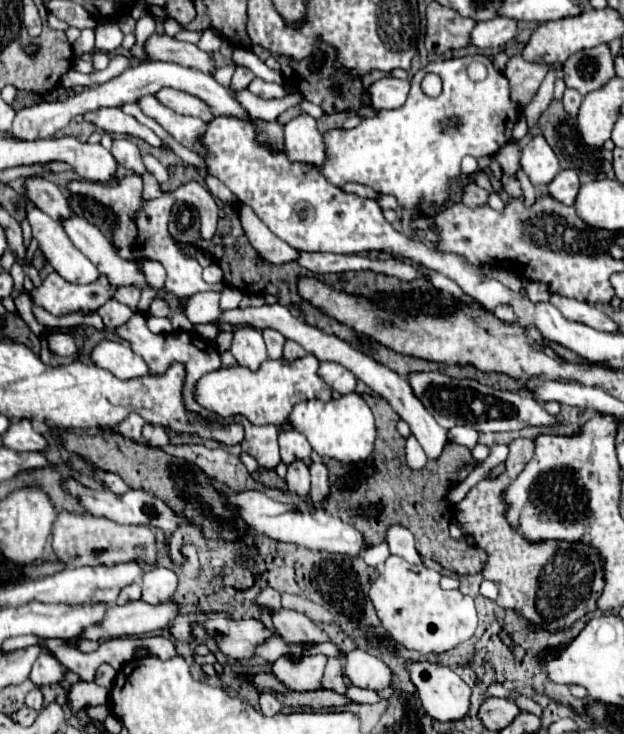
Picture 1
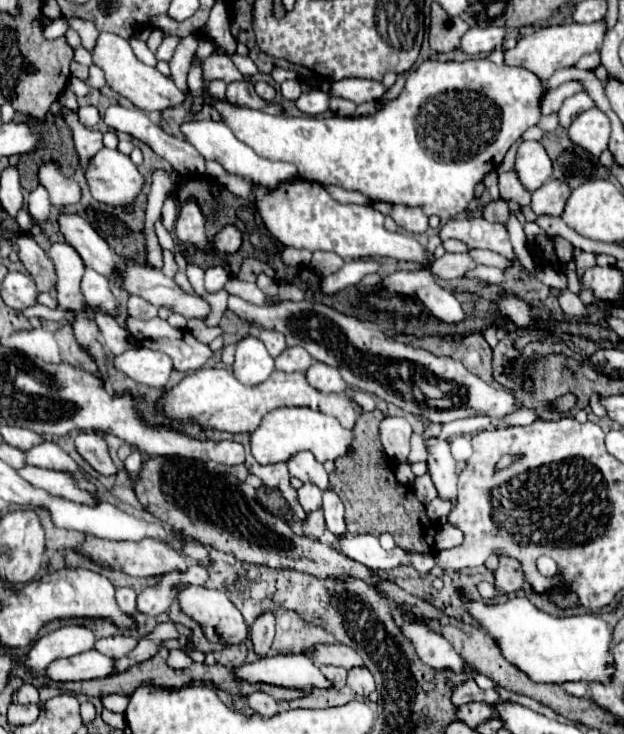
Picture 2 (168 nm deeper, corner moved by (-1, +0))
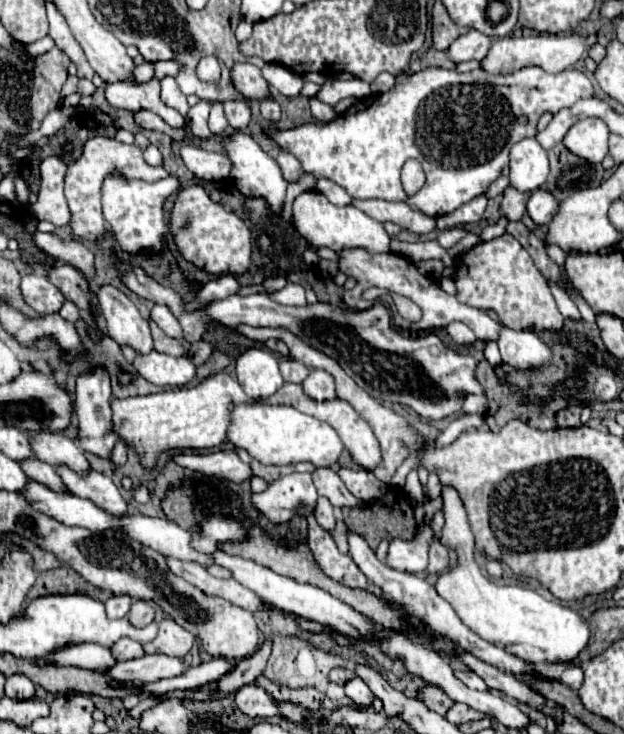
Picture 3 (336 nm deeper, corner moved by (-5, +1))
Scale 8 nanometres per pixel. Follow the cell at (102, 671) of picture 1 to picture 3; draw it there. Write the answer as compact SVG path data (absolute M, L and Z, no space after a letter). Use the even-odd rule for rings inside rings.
M164 618L160 622L158 636L144 644L146 654L168 654L168 656L186 656L194 644L194 636L188 634L184 628L176 626L172 618Z

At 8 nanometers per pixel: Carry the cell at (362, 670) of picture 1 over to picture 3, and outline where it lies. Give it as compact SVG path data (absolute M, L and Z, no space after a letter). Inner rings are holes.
M352 678L346 686L344 686L346 696L358 706L358 708L368 708L374 700L374 694L370 692L370 688L360 680L360 678Z

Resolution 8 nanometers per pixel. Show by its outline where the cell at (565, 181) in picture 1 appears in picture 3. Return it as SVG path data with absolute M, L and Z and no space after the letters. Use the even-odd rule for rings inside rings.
M534 190L526 202L526 212L536 224L542 226L554 218L556 206L558 206L558 202L556 202L556 198L552 198L552 194L548 194L546 190Z

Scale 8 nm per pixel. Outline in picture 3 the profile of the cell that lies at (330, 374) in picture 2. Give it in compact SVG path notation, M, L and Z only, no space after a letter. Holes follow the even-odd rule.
M312 370L308 374L308 378L302 382L302 388L304 388L304 394L308 398L318 400L318 402L336 398L332 376L328 372L324 372L324 370Z

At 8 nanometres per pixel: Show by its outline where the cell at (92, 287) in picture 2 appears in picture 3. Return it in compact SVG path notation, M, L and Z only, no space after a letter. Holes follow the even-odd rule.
M102 286L98 292L98 310L106 320L108 334L120 344L130 346L136 354L152 350L152 334L134 302L114 286Z

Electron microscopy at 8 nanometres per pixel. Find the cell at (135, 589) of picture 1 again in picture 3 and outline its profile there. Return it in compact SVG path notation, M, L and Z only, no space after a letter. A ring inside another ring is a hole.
M110 596L104 606L106 606L108 618L116 620L116 618L124 618L128 614L130 604L132 604L132 600L128 596Z

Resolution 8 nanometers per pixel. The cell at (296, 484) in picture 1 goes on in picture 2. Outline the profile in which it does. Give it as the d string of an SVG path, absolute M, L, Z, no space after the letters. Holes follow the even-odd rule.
M304 483L298 489L298 501L304 507L304 511L318 509L320 507L320 499L322 499L322 491L314 483Z

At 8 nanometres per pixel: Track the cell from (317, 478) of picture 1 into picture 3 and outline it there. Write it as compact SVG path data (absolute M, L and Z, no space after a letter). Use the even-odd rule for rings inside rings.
M356 532L348 534L348 544L350 544L350 556L356 562L356 566L364 572L364 576L370 582L376 582L376 586L380 586L384 590L384 594L388 594L388 598L392 598L396 604L400 604L412 618L416 618L418 622L422 622L424 626L428 626L428 630L432 630L436 636L442 636L450 642L454 642L456 646L460 646L462 650L468 650L470 654L474 654L476 658L514 674L520 680L532 680L532 678L546 678L542 676L532 662L526 662L522 658L516 658L514 654L508 654L506 650L482 640L478 634L474 634L468 626L464 626L458 618L458 614L452 610L452 606L448 602L444 602L444 598L440 598L436 594L436 590L432 590L432 584L428 584L424 578L416 576L416 574L408 574L408 572L400 572L394 568L388 568L384 562L380 562L374 554L374 550L366 544L366 540L362 536L358 536Z

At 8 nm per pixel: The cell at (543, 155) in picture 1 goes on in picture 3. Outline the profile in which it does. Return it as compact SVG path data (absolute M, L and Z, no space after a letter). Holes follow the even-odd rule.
M524 138L510 152L510 186L518 192L538 190L548 178L548 156L536 138Z

